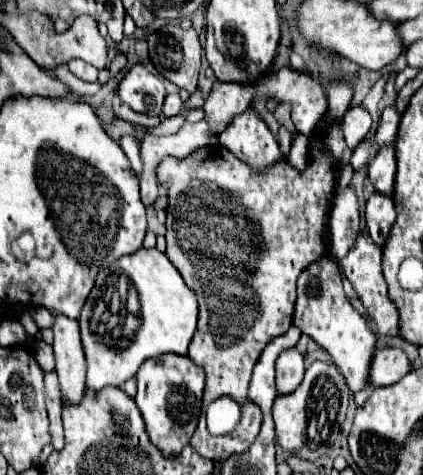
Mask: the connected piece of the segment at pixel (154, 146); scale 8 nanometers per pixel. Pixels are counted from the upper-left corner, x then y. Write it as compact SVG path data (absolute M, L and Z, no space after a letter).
M205 120L201 122L185 122L175 134L155 136L147 134L141 142L141 160L143 160L143 176L141 180L141 202L145 206L153 206L157 200L157 164L165 156L185 158L187 154L215 146L217 138L209 134L209 126Z

